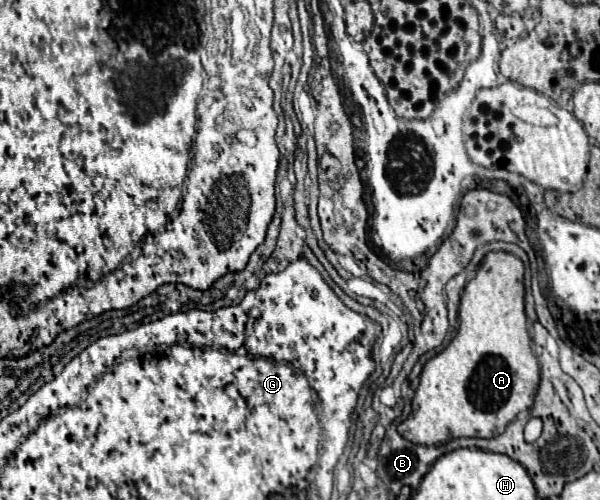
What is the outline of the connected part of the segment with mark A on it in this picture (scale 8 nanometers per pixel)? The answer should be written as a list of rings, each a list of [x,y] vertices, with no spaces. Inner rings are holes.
[[[489,253],[477,277],[467,283],[459,305],[459,331],[455,339],[423,365],[421,383],[413,397],[413,411],[397,431],[411,443],[417,445],[441,445],[451,437],[497,437],[517,417],[517,413],[531,409],[537,385],[539,385],[539,363],[531,351],[531,337],[527,331],[525,315],[525,285],[523,285],[523,261],[511,253]]]

